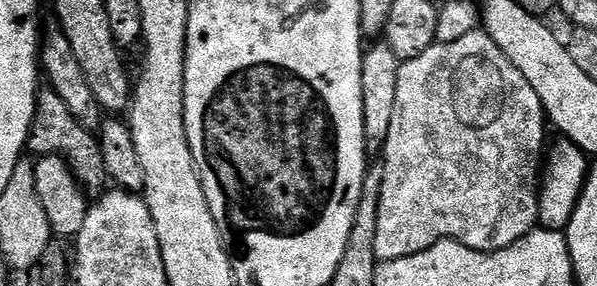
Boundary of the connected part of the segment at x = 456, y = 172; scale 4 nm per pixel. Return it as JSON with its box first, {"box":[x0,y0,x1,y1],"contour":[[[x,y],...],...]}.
{"box":[374,29,548,262],"contour":[[[482,29],[468,32],[452,43],[436,42],[416,59],[401,62],[393,118],[390,121],[390,131],[387,132],[382,146],[384,178],[382,195],[378,203],[378,236],[374,239],[377,262],[402,259],[406,255],[418,255],[418,251],[426,251],[426,247],[434,247],[434,243],[439,241],[457,241],[466,247],[478,250],[479,253],[493,253],[510,247],[510,243],[522,239],[531,229],[537,228],[540,211],[538,178],[542,173],[544,153],[542,143],[546,137],[546,131],[548,132],[548,127],[544,108],[540,98],[534,92],[534,87],[530,87],[525,76],[506,59],[505,53]]]}

